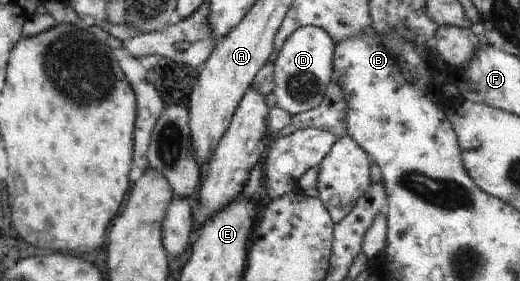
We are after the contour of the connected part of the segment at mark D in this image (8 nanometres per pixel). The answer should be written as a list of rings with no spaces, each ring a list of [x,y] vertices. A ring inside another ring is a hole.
[[[305,26],[294,30],[274,61],[274,98],[278,108],[292,115],[320,106],[326,87],[333,77],[334,50],[337,43],[320,27]]]

